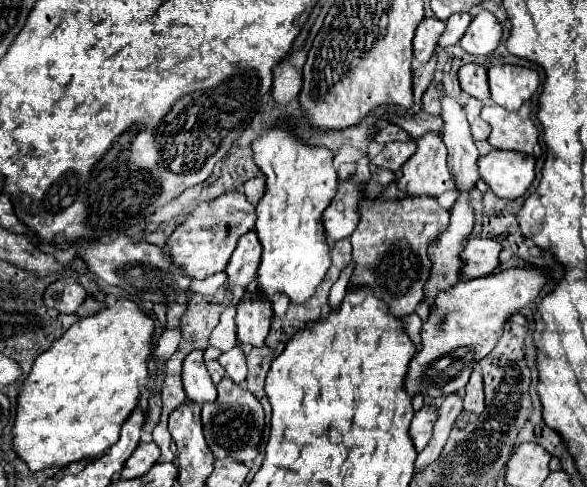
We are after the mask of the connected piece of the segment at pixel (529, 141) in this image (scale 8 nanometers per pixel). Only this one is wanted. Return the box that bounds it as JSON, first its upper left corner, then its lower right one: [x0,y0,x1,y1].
[482,104,542,156]

